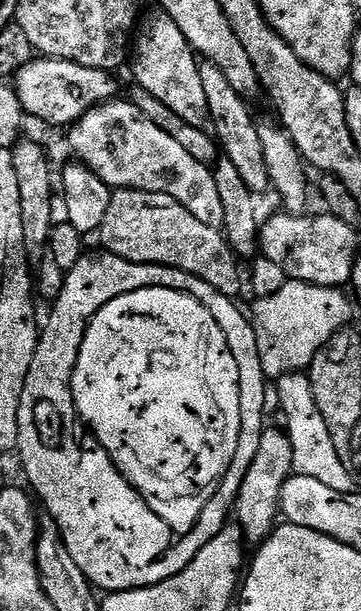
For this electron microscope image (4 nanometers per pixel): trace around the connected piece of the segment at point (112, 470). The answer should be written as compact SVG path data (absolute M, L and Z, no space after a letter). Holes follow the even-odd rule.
M98 251L95 257L84 255L76 267L72 267L65 274L66 282L60 291L60 295L53 301L50 318L46 325L41 326L38 346L34 352L34 362L28 371L28 379L24 383L24 391L20 399L20 411L18 412L18 447L17 456L22 456L22 469L30 480L29 488L33 496L46 508L45 512L56 523L58 534L64 539L64 547L68 547L68 555L76 562L76 567L84 571L84 575L90 581L95 590L106 589L107 594L123 593L129 589L143 589L149 585L155 585L161 581L172 579L212 539L228 524L234 503L240 491L241 481L245 473L252 466L256 451L260 447L260 439L264 430L262 412L266 409L266 385L268 378L262 373L260 355L257 354L257 343L251 318L237 309L231 298L220 295L208 283L196 279L191 273L185 273L179 269L169 269L163 265L137 265L131 261L125 261L114 253ZM152 287L164 287L175 289L181 293L187 293L196 298L208 311L212 311L212 319L220 323L220 331L224 331L226 342L230 348L232 359L236 359L236 367L240 371L240 403L242 404L242 416L244 424L240 435L242 445L238 445L238 457L234 457L234 469L230 469L230 477L226 477L226 485L222 485L222 493L210 501L210 509L202 510L202 525L195 524L190 530L190 537L178 540L170 540L168 531L170 528L149 507L146 498L141 497L129 482L122 477L121 471L112 463L112 459L104 452L104 447L97 441L84 424L83 418L76 411L76 403L70 396L70 384L74 374L74 361L80 355L80 347L84 343L86 328L90 320L97 315L112 299L116 299L125 293L131 293L137 289L151 289Z

